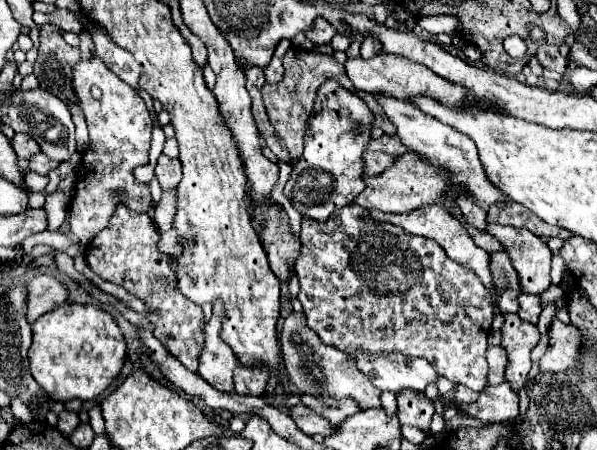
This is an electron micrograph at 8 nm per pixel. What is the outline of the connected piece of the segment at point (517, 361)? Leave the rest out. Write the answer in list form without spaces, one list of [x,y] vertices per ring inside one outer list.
[[[505,314],[505,324],[501,328],[501,346],[507,352],[507,372],[505,380],[511,382],[511,390],[519,392],[527,384],[527,374],[531,370],[531,350],[539,342],[537,326],[523,322],[517,314]]]

